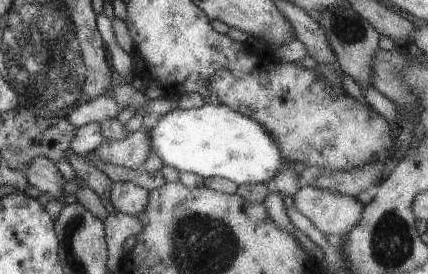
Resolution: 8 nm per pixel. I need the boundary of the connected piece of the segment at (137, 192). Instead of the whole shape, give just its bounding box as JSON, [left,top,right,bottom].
[110,182,148,216]

